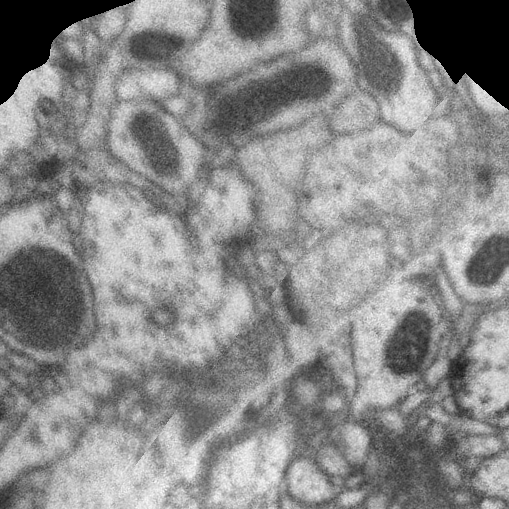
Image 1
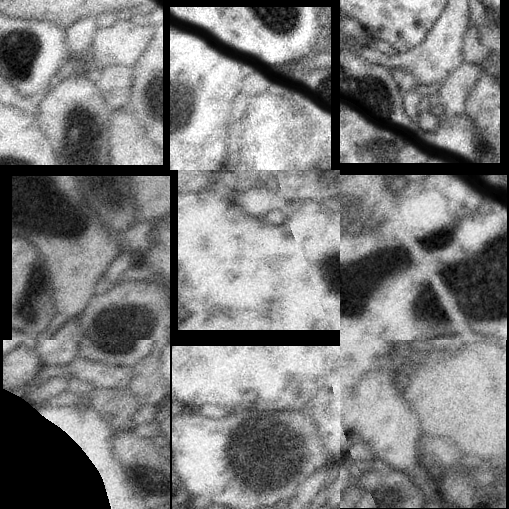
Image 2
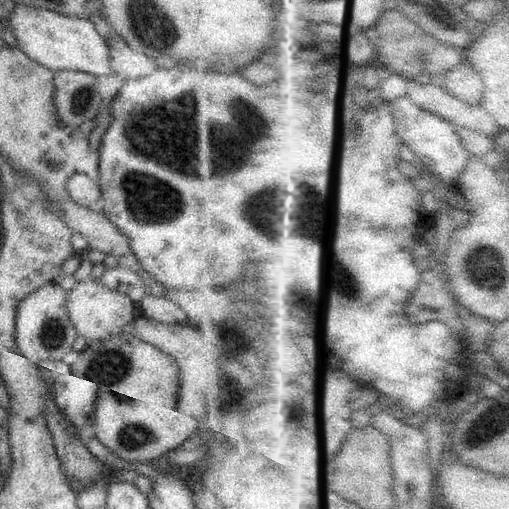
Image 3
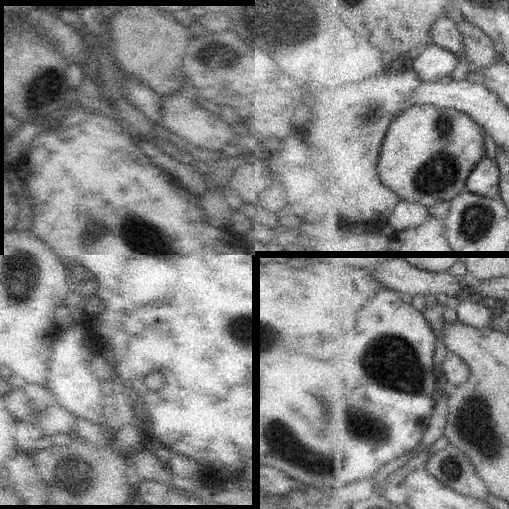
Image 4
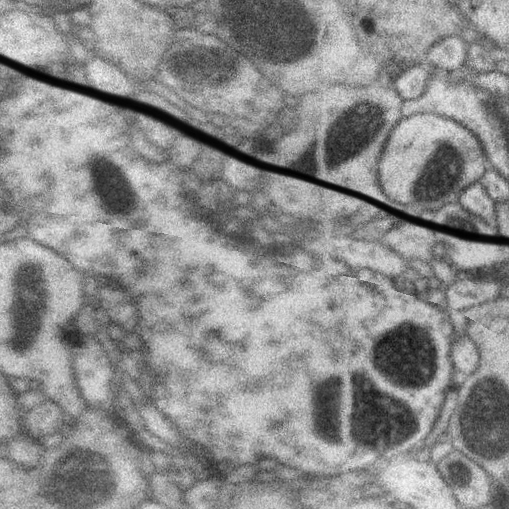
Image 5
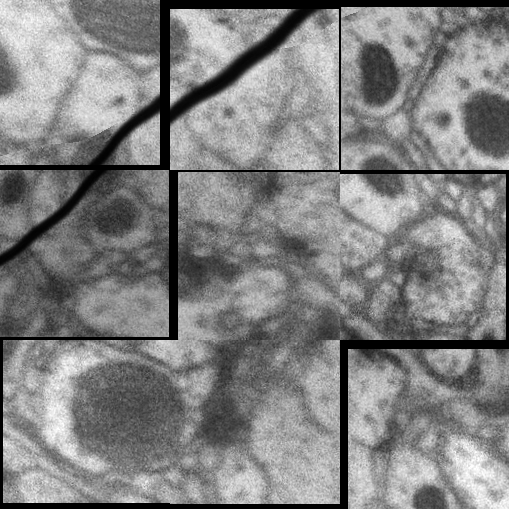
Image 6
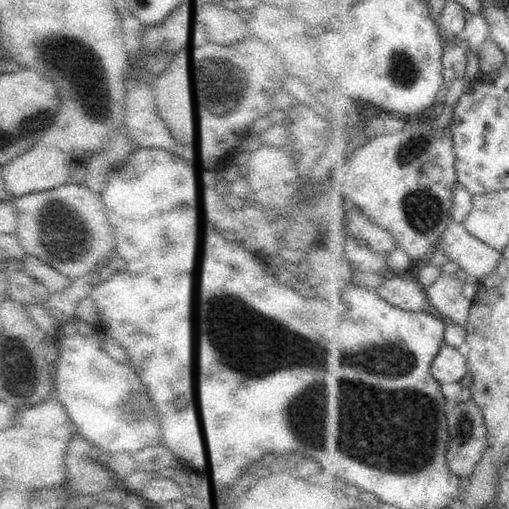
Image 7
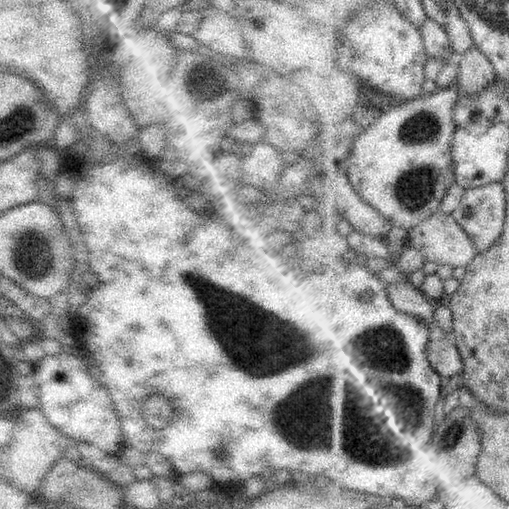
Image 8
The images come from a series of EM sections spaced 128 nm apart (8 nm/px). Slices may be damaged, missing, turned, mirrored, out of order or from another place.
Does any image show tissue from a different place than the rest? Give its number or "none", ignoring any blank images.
none

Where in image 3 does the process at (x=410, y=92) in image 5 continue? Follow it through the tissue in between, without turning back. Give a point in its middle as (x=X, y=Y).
(x=125, y=501)

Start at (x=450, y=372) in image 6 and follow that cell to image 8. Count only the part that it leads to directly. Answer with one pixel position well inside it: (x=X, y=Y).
(x=444, y=357)

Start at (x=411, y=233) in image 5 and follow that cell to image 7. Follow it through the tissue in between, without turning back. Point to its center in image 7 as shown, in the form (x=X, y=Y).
(x=476, y=257)

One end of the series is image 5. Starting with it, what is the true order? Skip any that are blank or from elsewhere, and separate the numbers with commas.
5, 4, 3, 8, 7, 2, 1, 6

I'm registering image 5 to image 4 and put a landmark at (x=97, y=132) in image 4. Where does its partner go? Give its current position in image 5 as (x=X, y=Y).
(x=88, y=110)

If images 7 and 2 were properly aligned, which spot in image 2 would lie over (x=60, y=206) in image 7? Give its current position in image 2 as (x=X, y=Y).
(x=101, y=319)

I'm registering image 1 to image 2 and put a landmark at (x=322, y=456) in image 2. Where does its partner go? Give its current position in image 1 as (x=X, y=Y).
(x=40, y=347)

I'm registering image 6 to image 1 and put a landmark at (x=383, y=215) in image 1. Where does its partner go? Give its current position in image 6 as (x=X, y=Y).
(x=277, y=120)

